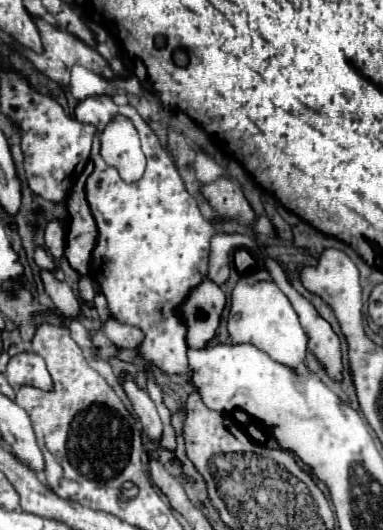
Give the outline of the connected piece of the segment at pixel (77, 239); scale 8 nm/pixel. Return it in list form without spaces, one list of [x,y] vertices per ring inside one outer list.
[[[91,160],[87,163],[82,174],[73,183],[73,190],[67,198],[69,208],[69,232],[67,232],[67,250],[65,258],[71,268],[75,268],[81,276],[89,276],[89,262],[93,254],[93,246],[97,242],[97,224],[93,222],[93,214],[89,210],[85,194],[86,180],[94,170]]]

